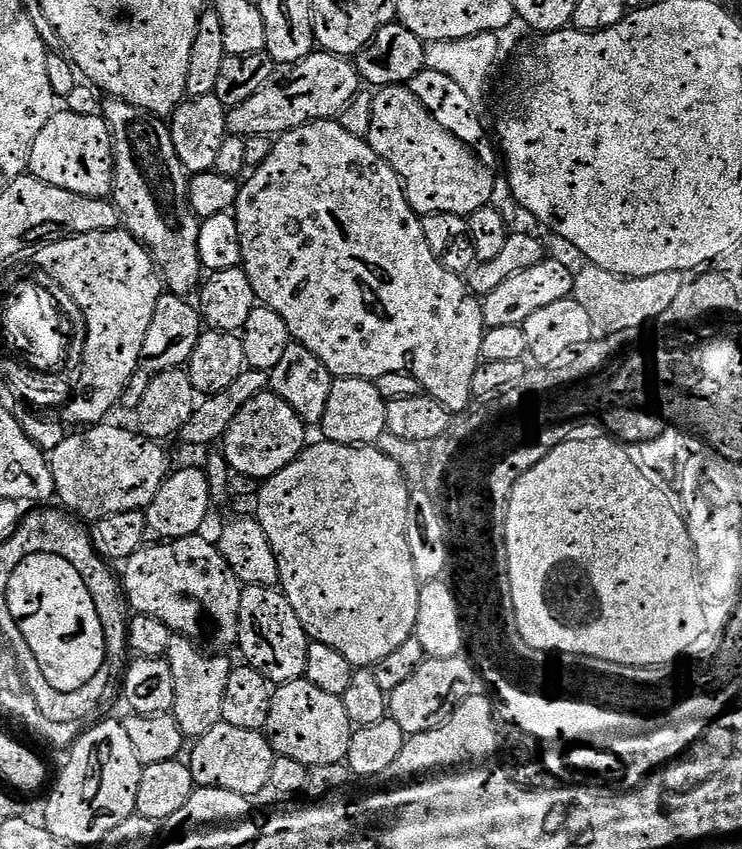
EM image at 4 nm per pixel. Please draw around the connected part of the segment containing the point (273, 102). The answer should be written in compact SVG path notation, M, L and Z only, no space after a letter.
M314 50L304 60L296 64L286 64L275 69L273 76L253 94L238 106L231 108L228 114L228 130L233 136L245 138L275 138L281 132L289 132L303 124L313 124L316 120L331 120L339 117L345 106L362 91L362 77L356 71L356 65L351 59L336 56L332 52Z

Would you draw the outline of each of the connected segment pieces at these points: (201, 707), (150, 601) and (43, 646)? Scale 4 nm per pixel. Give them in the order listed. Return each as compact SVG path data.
M179 634L169 642L166 659L173 674L174 698L171 715L176 717L178 726L185 737L195 738L206 734L222 720L222 698L226 694L226 682L234 664L228 660L211 660L192 640Z
M197 534L181 540L152 542L156 544L146 544L125 561L120 572L121 585L135 613L156 617L171 628L202 616L212 616L219 628L228 616L239 617L243 585L219 547L202 537Z
M39 552L19 562L10 576L8 602L10 614L34 652L38 666L42 672L48 672L48 680L52 680L56 688L76 688L76 684L84 684L84 680L88 680L96 668L100 668L100 652L107 652L102 622L98 618L98 610L94 610L90 590L86 590L86 582L82 582L82 574L78 574L78 570L74 570L66 558Z

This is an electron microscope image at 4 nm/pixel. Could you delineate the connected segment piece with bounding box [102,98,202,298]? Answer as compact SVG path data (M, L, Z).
M115 98L105 99L104 109L102 115L106 126L112 135L112 194L111 201L116 206L119 219L122 221L123 227L136 239L139 244L147 248L148 253L151 254L153 262L162 277L162 284L165 289L173 296L183 296L185 298L191 297L201 287L202 284L202 269L200 267L200 255L198 254L198 234L200 233L200 217L194 214L194 210L188 201L188 182L190 179L189 173L185 172L182 162L178 158L178 154L174 150L174 142L172 141L172 134L169 125L163 119L157 118L150 112L144 112L141 108L130 106L126 102Z

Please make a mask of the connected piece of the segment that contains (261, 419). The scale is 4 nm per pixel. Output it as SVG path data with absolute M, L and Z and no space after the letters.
M265 390L256 395L230 422L222 441L222 451L229 469L240 476L249 476L255 482L263 482L268 477L278 474L296 455L304 451L306 424L282 397L272 390Z

